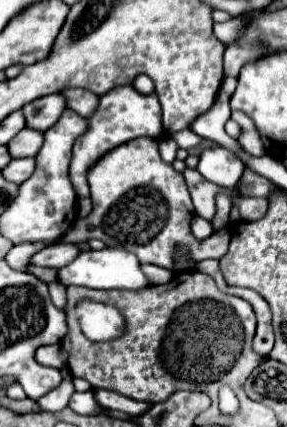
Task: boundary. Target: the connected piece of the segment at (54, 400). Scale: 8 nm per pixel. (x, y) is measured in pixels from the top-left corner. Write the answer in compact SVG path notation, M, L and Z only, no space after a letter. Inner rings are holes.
M63 380L57 388L41 397L37 403L43 411L61 411L68 405L74 391L72 380Z

